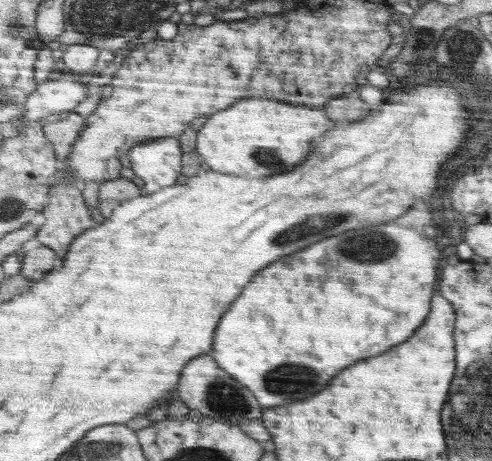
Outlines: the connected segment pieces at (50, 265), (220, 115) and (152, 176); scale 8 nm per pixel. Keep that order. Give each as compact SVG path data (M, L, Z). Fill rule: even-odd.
M48 245L40 246L22 255L20 273L28 282L34 284L42 281L52 271L58 268L58 253L52 252Z
M252 98L212 114L197 132L195 149L208 170L244 178L262 178L294 170L308 158L310 144L328 130L334 130L334 126L336 121L318 107L284 104L274 98Z
M177 137L156 138L136 144L128 152L135 176L144 181L141 192L152 194L174 186L183 170L183 156Z

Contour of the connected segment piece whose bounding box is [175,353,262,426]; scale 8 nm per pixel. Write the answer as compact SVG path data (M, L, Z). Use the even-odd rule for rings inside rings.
M208 353L196 356L184 366L178 384L175 397L184 402L189 409L198 410L204 417L240 426L246 421L260 418L262 414L262 408L258 406L256 398L242 384L238 384L228 372L220 368L215 358Z

